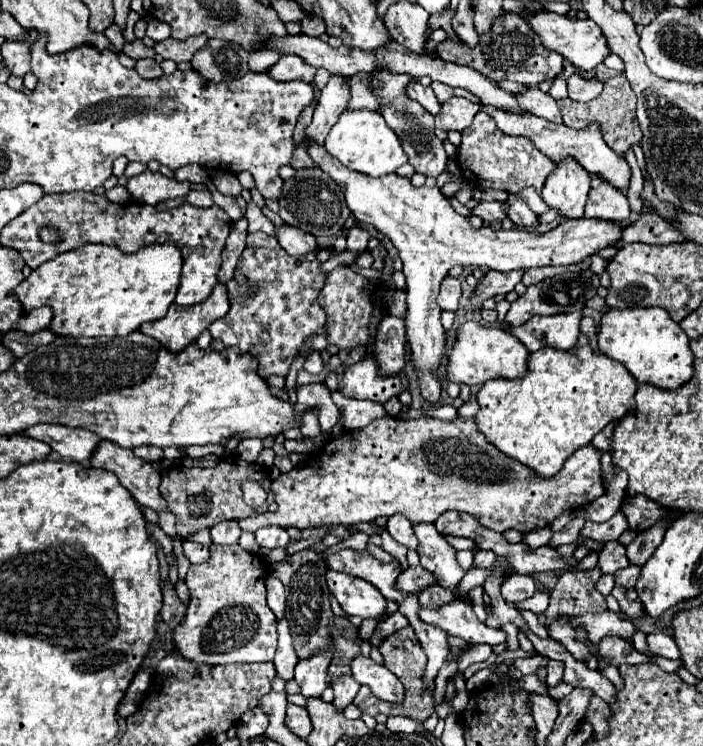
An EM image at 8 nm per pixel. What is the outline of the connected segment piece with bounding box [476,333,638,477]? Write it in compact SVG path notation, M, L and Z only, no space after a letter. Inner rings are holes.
M580 333L578 343L568 349L542 347L528 355L528 373L518 379L496 379L478 391L480 431L492 445L514 457L542 477L556 475L564 461L608 423L620 421L636 409L636 379L614 359L596 353L588 337Z

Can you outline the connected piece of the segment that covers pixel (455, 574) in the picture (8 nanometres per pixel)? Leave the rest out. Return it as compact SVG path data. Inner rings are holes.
M414 525L414 533L418 537L420 565L434 575L436 585L456 591L466 571L458 565L454 547L436 531L434 525Z

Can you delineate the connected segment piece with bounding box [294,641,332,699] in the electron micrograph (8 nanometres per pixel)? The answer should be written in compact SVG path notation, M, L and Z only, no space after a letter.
M328 641L328 649L320 651L318 655L312 655L310 659L304 659L296 665L294 679L300 685L300 693L310 697L320 697L322 691L328 687L328 661L332 659L332 641Z

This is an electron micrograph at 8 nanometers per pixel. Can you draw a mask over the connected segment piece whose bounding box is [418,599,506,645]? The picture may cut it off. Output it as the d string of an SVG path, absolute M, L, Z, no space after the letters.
M454 599L436 609L420 607L418 617L420 621L440 627L450 635L458 635L468 643L488 643L488 645L506 643L506 633L502 629L490 629L484 623L480 623L472 613L472 605L460 599Z

